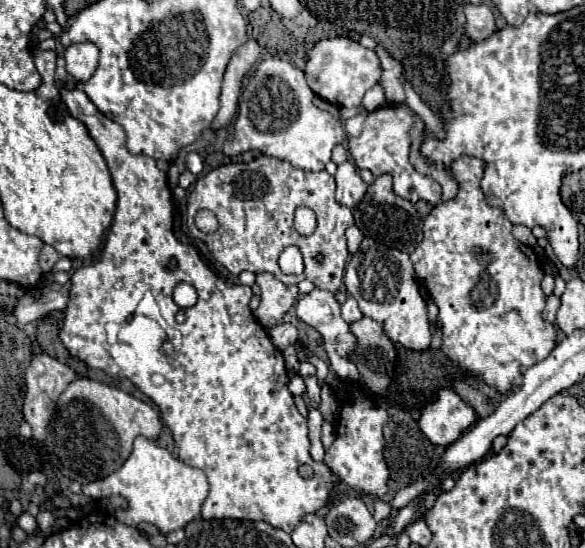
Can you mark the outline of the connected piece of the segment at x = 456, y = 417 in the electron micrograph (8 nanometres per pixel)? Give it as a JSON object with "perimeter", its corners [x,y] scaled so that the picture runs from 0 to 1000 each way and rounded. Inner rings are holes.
{"perimeter":[[[771,710],[747,714],[744,732],[723,743],[716,765],[716,779],[730,801],[757,816],[778,808],[809,772],[815,772],[812,746]]]}

